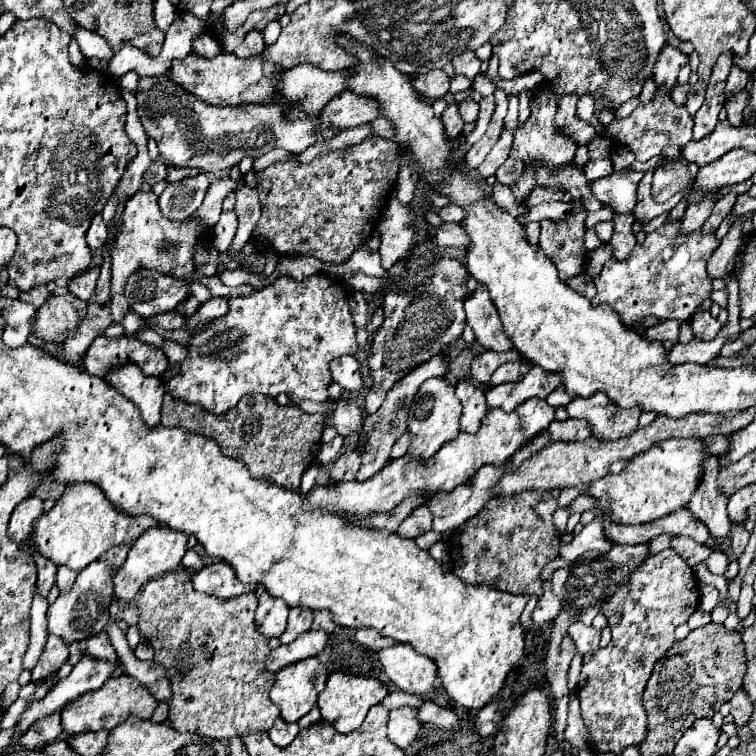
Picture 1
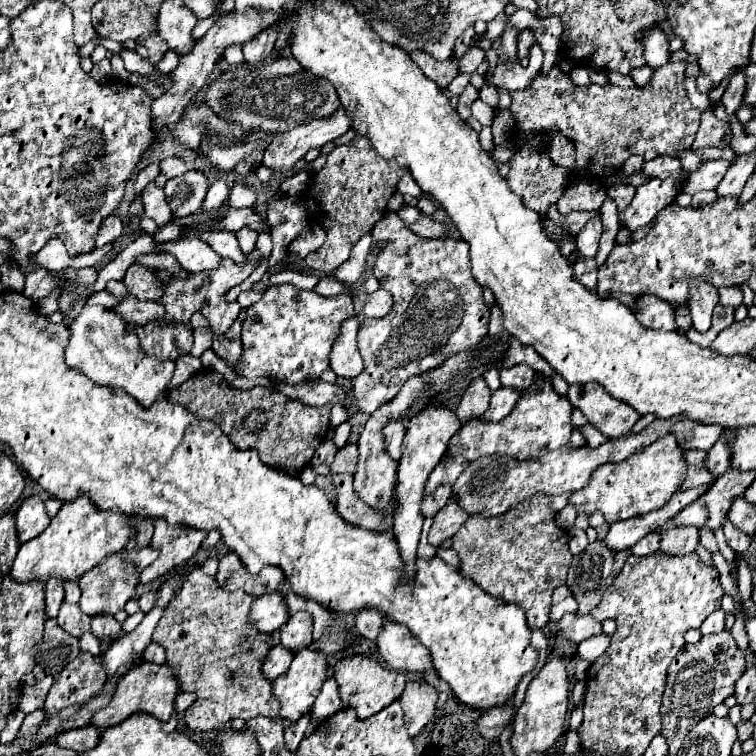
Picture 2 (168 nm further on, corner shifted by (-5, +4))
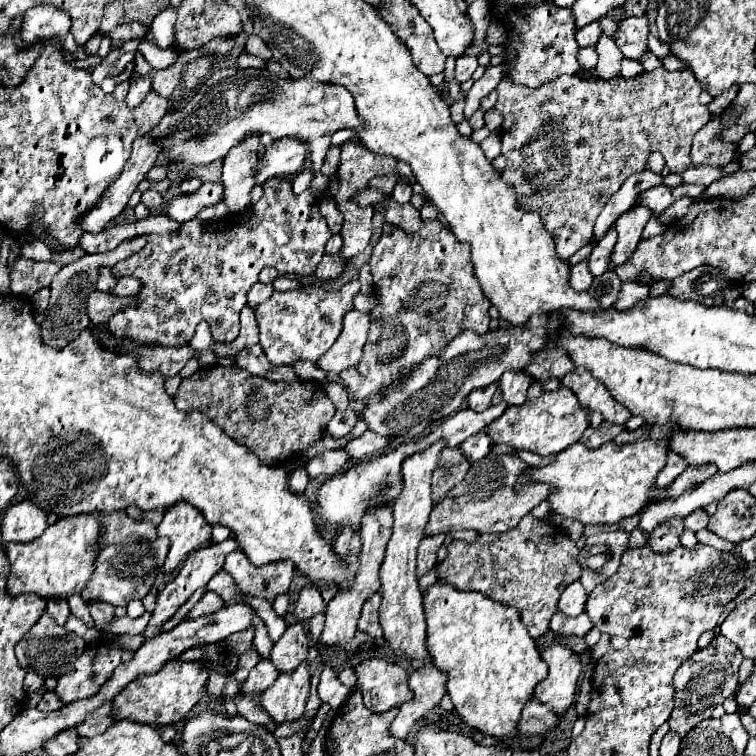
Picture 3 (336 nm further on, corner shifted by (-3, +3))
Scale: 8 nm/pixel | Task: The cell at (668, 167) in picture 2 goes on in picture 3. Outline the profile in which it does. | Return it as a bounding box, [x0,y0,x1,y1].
[682,166,724,186]

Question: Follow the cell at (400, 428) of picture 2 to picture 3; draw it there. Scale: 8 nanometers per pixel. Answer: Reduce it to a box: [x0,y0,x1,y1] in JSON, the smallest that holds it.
[346,430,390,460]

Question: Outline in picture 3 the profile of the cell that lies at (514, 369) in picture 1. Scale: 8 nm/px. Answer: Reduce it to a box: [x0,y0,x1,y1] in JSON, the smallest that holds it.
[500,372,530,406]

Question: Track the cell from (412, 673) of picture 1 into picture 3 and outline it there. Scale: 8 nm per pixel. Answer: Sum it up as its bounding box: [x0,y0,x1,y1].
[380,442,446,658]

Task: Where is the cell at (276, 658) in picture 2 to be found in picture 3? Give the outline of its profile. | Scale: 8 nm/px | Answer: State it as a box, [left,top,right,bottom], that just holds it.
[240,658,280,696]

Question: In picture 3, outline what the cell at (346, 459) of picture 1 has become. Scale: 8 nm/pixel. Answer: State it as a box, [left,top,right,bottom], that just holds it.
[304,450,348,478]

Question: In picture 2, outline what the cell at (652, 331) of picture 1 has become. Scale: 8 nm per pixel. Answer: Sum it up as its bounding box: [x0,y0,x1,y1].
[638,297,676,331]

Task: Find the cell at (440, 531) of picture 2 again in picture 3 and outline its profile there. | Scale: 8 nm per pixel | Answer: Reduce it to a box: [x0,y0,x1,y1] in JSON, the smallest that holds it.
[416,536,444,578]

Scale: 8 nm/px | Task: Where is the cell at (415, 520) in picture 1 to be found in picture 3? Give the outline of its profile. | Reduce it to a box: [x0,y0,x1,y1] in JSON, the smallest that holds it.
[432,446,470,502]

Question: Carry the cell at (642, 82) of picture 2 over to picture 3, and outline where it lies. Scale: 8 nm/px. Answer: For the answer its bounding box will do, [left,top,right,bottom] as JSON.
[622,60,642,78]

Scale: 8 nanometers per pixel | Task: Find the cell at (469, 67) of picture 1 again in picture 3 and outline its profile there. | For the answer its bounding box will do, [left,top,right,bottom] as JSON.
[454,56,478,84]

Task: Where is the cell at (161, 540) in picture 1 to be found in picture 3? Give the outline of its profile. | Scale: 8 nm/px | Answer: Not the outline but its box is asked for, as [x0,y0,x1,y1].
[158,502,212,572]

